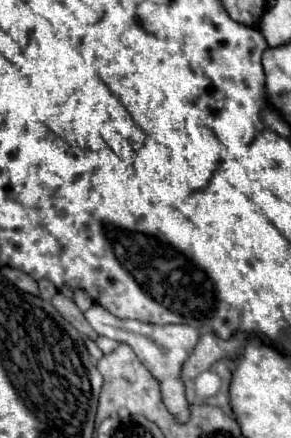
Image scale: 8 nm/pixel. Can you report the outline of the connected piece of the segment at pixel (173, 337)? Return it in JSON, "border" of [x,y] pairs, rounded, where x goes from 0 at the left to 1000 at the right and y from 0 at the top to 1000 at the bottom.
{"border":[[[320,696],[313,705],[292,710],[292,728],[320,747],[333,765],[361,765],[375,774],[395,774],[409,783],[443,783],[443,792],[471,806],[478,824],[519,847],[519,856],[553,870],[553,893],[560,893],[560,916],[574,934],[615,957],[643,961],[649,957],[649,934],[643,934],[643,911],[636,911],[636,888],[622,874],[622,833],[663,801],[663,792],[684,779],[684,751],[656,742],[533,742],[533,737],[498,737],[498,733],[423,733],[381,719],[368,705]]]}

